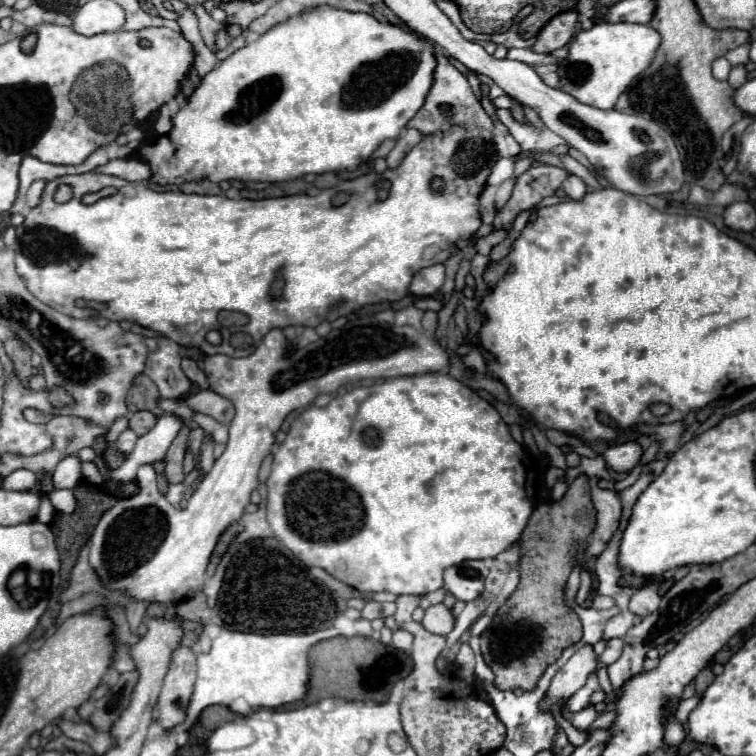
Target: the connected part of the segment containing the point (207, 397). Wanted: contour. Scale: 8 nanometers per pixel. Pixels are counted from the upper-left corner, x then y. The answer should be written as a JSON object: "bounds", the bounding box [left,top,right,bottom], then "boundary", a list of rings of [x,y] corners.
{"bounds":[186,391,234,423],"boundary":[[[198,391],[190,397],[186,397],[186,405],[196,411],[196,413],[204,413],[214,417],[220,423],[230,423],[234,417],[234,407],[230,405],[230,401],[226,401],[224,397],[220,397],[214,391]]]}

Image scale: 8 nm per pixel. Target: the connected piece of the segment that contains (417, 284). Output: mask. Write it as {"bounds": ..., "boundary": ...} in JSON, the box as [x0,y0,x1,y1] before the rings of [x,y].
{"bounds":[410,263,444,297],"boundary":[[[442,263],[430,265],[414,275],[410,283],[410,293],[416,297],[428,297],[434,295],[442,287],[442,283],[444,283],[444,265]]]}

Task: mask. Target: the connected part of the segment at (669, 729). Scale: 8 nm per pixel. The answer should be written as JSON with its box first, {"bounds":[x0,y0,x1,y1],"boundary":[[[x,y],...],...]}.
{"bounds":[664,717,684,745],"boundary":[[[670,717],[670,725],[666,725],[666,737],[664,737],[664,741],[666,743],[672,743],[672,745],[678,745],[682,739],[684,739],[682,725],[678,725],[676,719]]]}

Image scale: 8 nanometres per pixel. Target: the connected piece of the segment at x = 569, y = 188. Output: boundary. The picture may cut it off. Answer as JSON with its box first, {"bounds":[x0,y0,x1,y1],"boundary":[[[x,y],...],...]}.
{"bounds":[562,175,586,199],"boundary":[[[568,175],[562,183],[562,189],[570,199],[582,199],[586,195],[586,183],[576,175]]]}

